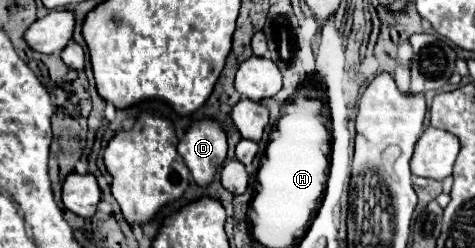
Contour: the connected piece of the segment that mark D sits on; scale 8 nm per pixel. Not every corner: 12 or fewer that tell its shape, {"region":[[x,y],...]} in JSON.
{"region":[[194,123],[178,153],[200,187],[226,159],[226,133]]}

